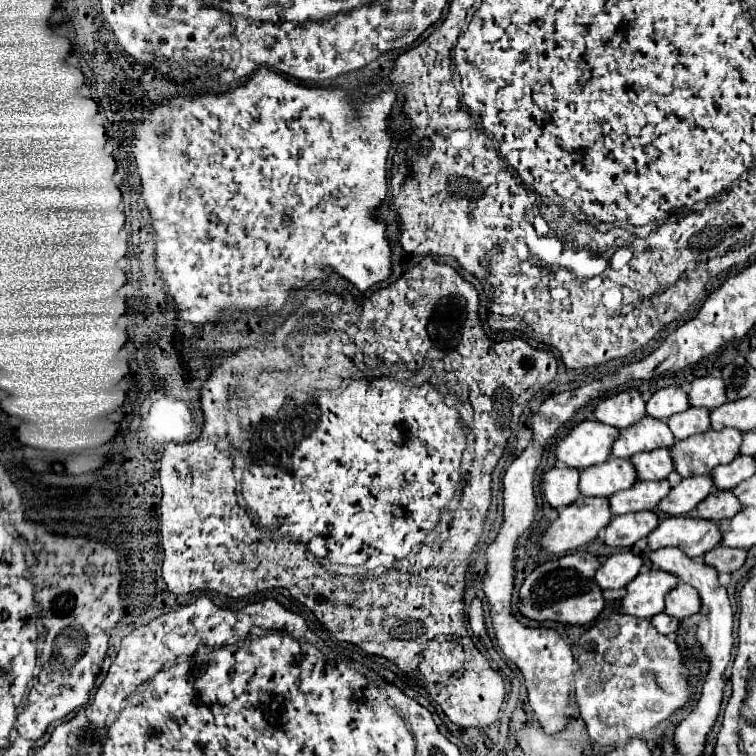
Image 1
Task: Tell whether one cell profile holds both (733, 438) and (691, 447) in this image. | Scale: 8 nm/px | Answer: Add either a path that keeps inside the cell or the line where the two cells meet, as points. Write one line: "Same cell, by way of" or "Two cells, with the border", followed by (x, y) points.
Same cell, by way of (710, 434)

